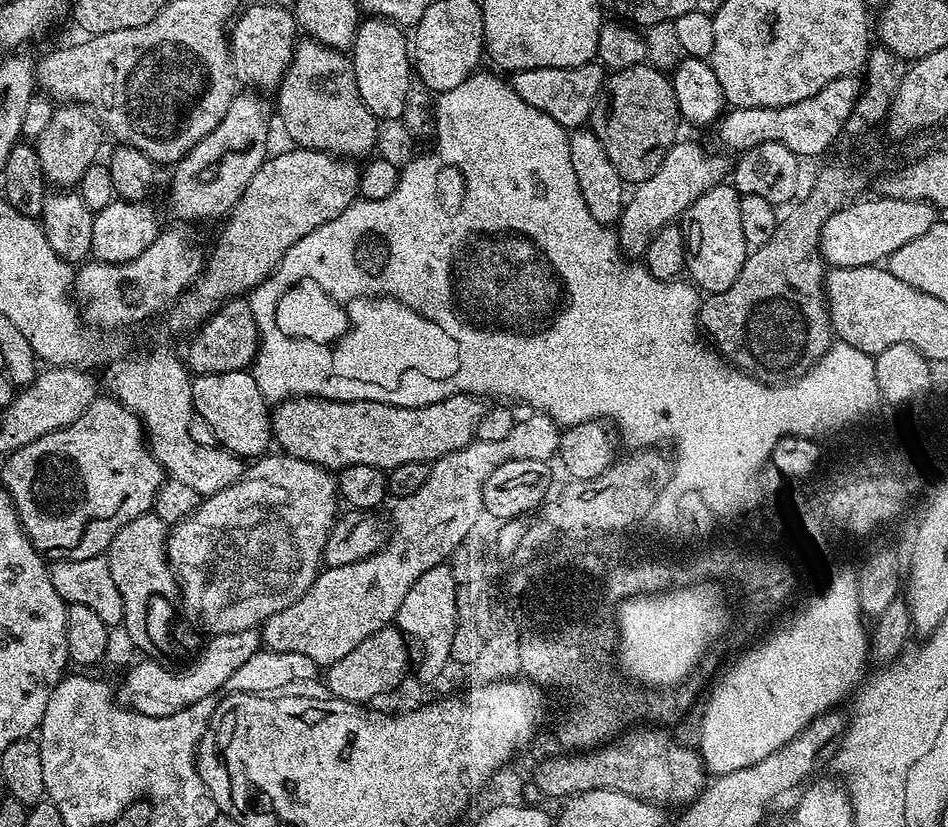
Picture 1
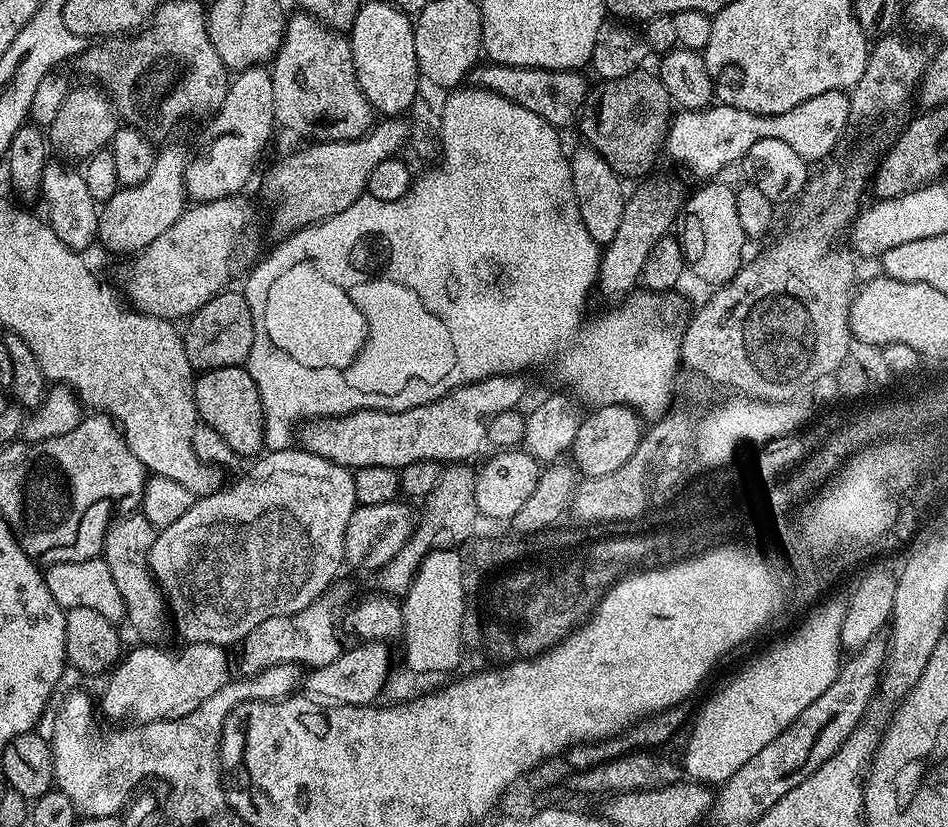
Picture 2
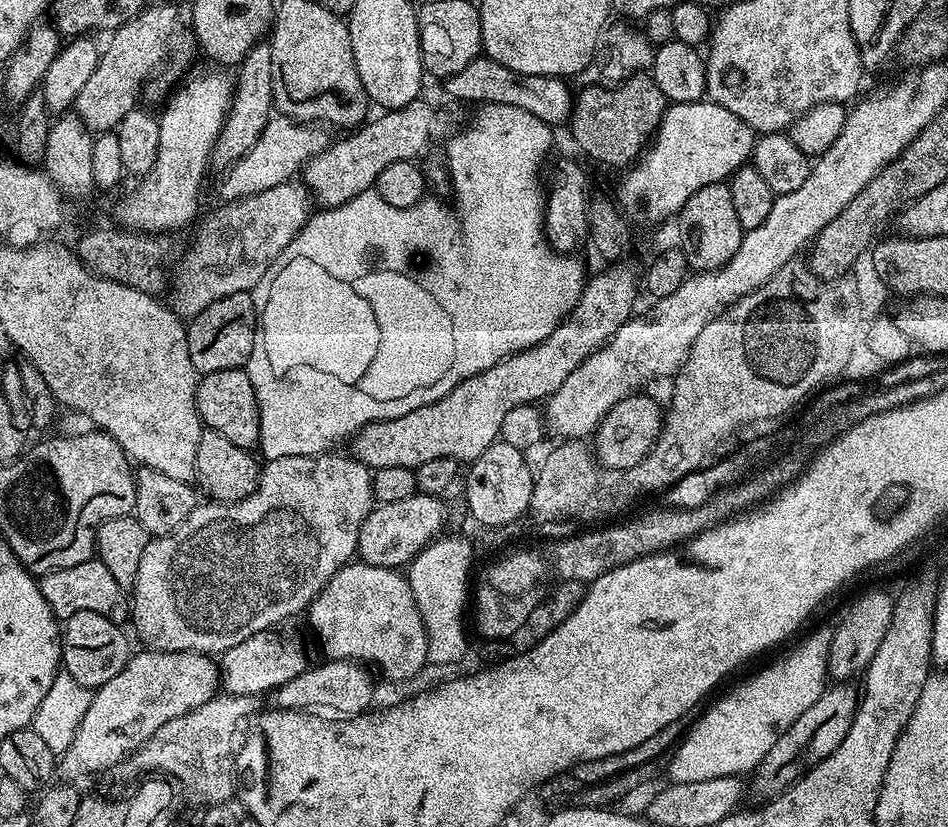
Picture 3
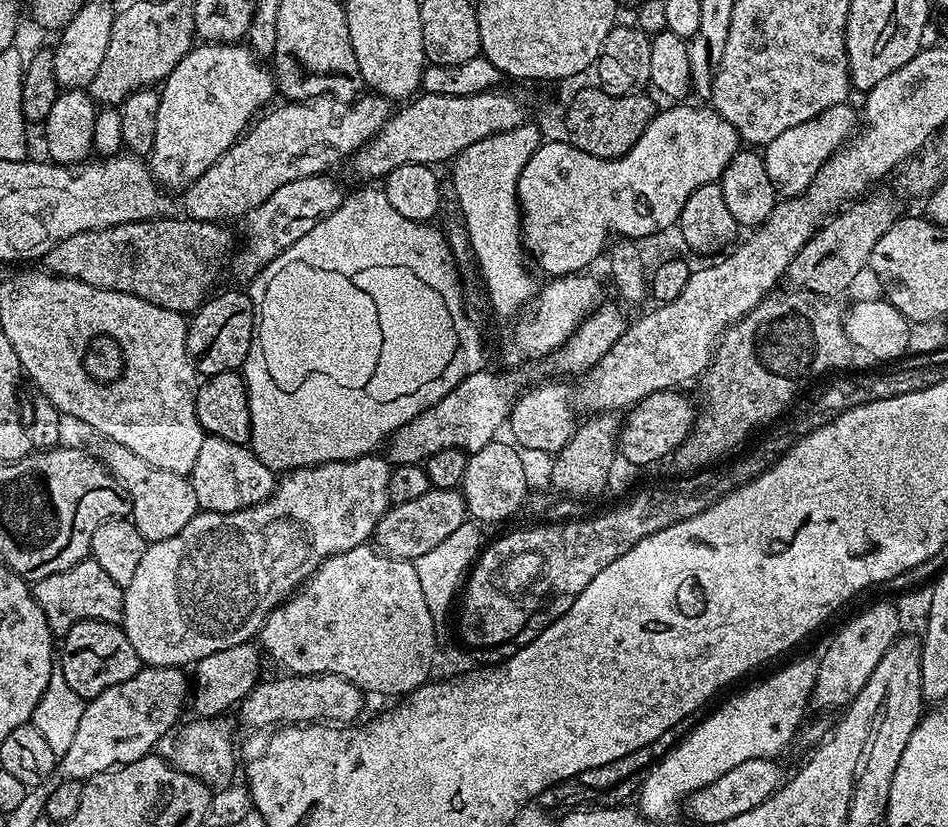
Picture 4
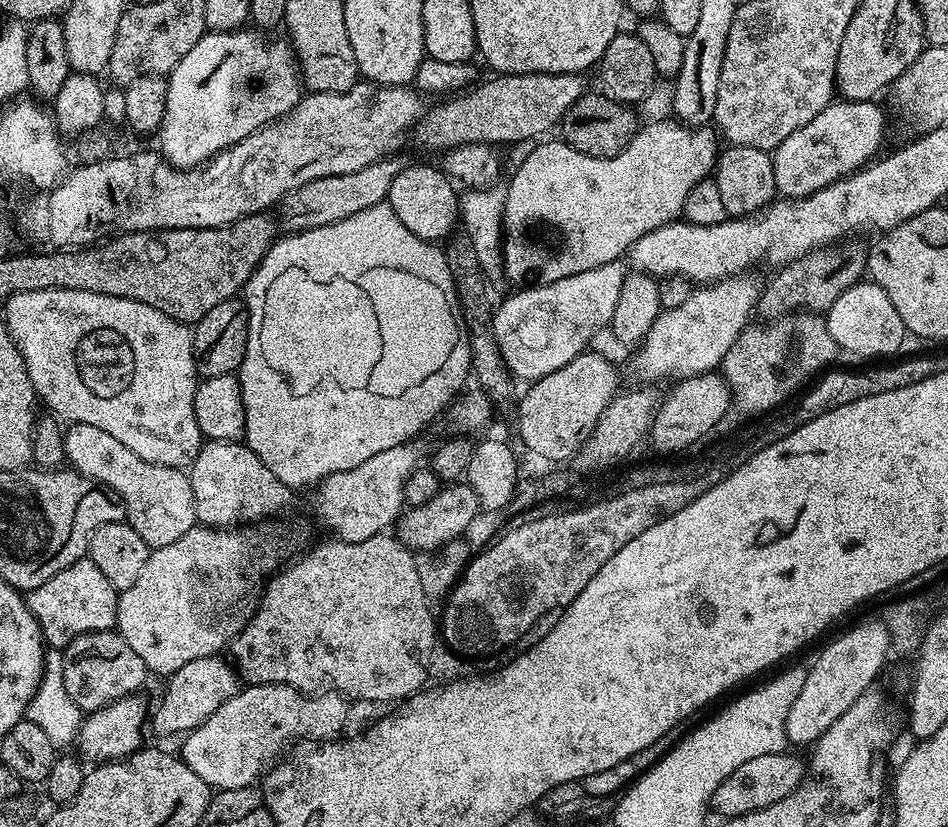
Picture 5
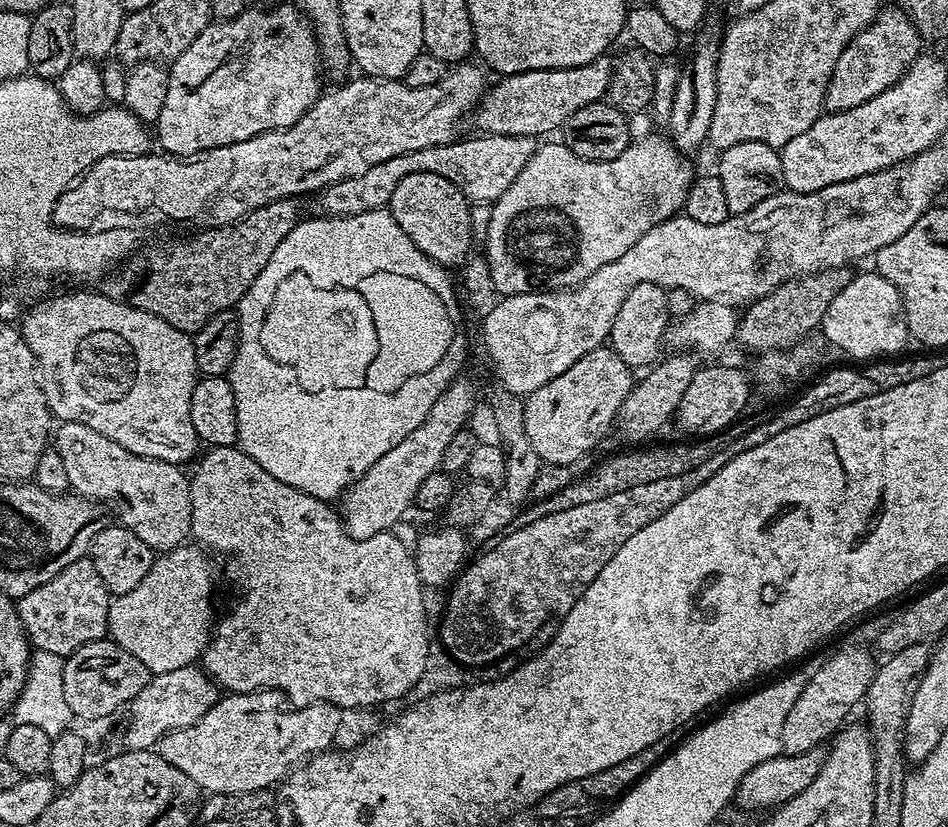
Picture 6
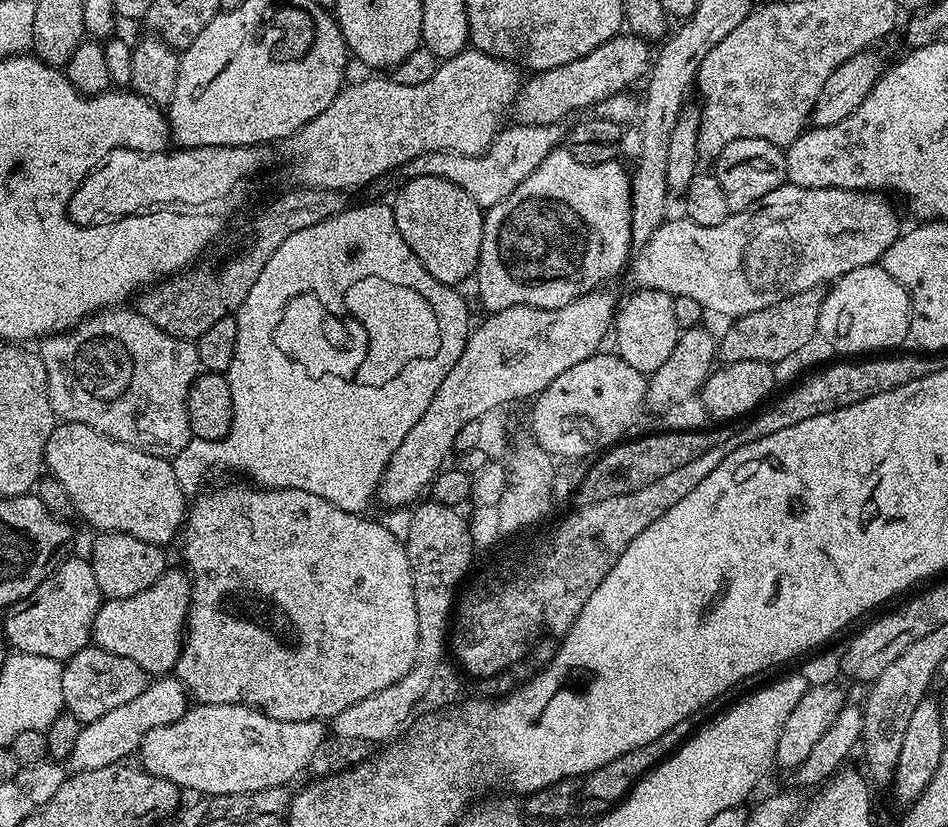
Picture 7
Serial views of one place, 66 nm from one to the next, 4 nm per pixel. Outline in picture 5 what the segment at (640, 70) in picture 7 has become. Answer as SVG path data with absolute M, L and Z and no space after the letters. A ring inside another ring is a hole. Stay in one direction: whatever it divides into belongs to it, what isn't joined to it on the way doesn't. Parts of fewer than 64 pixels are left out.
M523 72L513 76L496 74L491 78L493 80L481 79L463 94L445 99L440 102L445 104L440 104L429 112L427 109L426 115L414 128L414 136L416 132L421 146L447 150L463 144L501 146L500 144L518 144L522 140L535 141L548 134L543 132L548 132L551 128L553 131L564 119L566 110L570 110L570 106L574 106L574 102L578 102L578 98L586 91L585 77L574 72Z

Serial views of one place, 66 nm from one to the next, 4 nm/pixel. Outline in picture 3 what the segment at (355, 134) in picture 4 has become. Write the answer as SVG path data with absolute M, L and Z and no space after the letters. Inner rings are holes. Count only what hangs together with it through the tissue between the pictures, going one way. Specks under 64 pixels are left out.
M273 115L272 119L262 130L258 142L235 164L227 169L228 172L220 180L220 200L241 200L247 196L258 194L262 190L270 190L270 186L287 184L292 176L301 171L308 161L313 160L323 148L327 148L330 137L320 126L308 122L297 122L291 116Z

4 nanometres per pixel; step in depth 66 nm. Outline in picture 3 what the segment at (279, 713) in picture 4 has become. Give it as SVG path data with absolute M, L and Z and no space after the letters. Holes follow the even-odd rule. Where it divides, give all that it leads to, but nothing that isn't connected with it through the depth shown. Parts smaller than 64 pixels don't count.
M329 660L324 664L310 666L298 678L290 678L281 688L275 689L275 707L295 708L297 710L328 710L333 708L333 713L341 717L358 716L362 712L372 708L371 694L374 687L374 679L367 667L356 663L354 660Z

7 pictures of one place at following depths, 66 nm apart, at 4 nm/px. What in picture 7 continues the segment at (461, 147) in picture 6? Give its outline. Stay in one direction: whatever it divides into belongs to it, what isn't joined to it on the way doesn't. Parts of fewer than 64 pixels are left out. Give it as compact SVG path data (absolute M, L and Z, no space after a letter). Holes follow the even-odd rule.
M513 123L505 127L494 139L492 145L482 154L467 156L457 152L431 152L430 154L418 154L402 168L403 175L411 178L414 176L433 176L434 178L446 178L454 182L478 206L485 210L494 207L502 198L514 194L538 166L542 166L542 158L546 154L555 152L566 140L566 132L560 124L518 124Z

